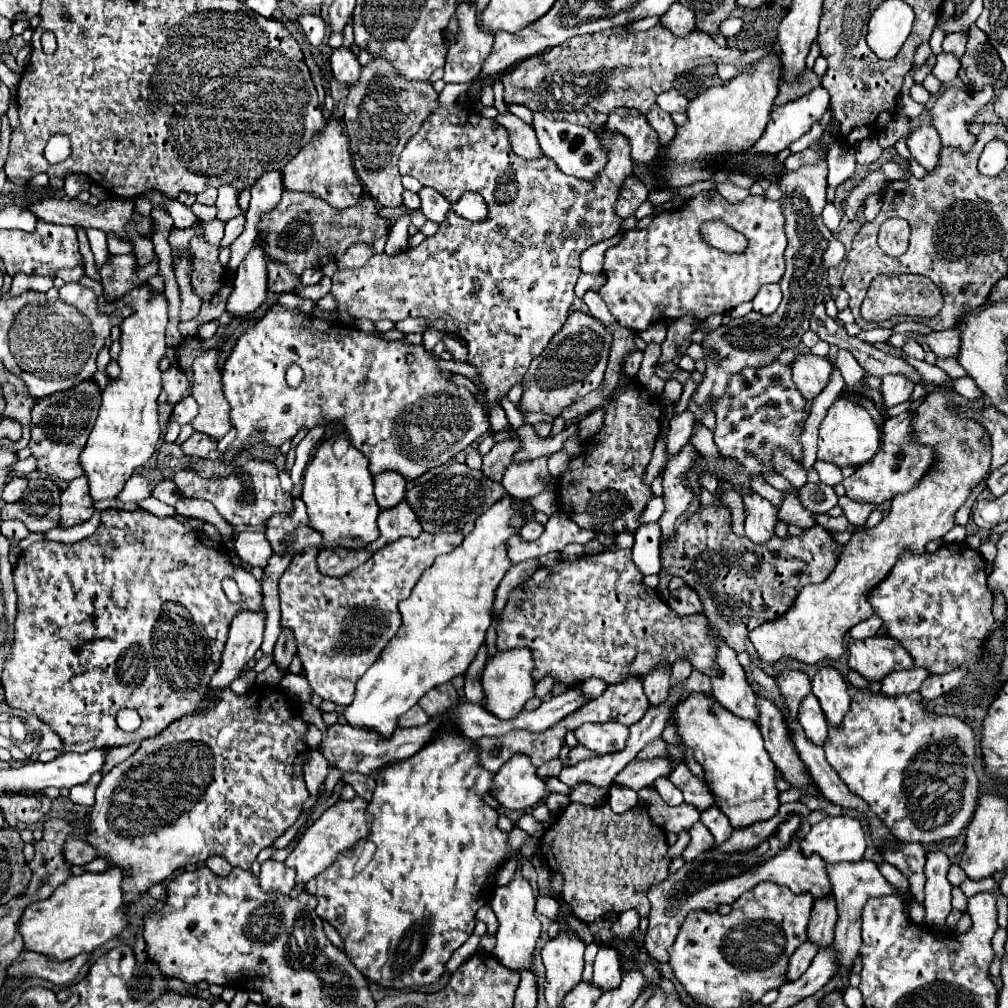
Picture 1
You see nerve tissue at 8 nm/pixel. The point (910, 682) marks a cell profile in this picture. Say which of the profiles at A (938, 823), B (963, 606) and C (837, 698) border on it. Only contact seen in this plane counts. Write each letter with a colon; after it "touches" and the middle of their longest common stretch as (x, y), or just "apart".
A: touches (899, 693)
B: touches (922, 668)
C: apart

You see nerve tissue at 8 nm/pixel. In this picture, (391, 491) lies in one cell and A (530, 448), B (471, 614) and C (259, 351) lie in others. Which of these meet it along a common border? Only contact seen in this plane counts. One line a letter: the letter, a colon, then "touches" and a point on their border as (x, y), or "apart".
A: apart
B: apart
C: touches (392, 470)

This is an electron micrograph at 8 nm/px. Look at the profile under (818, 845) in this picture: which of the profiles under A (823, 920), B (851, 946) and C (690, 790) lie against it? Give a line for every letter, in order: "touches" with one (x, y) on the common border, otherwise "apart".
A: apart
B: touches (843, 860)
C: apart

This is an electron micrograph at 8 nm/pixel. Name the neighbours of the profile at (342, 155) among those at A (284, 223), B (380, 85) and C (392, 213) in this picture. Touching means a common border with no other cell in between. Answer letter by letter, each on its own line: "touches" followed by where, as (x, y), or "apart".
A: touches (326, 200)
B: touches (351, 155)
C: apart

